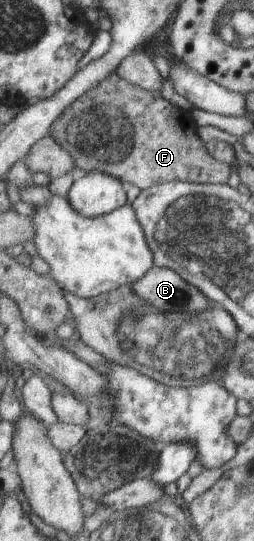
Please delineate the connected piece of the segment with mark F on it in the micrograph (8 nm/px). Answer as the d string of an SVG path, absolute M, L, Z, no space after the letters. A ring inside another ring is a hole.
M112 73L97 87L85 92L50 124L48 135L73 154L77 162L78 175L102 170L121 181L137 185L140 189L166 181L188 181L191 183L226 184L232 176L228 163L213 157L196 133L197 125L191 108L180 108L166 100L160 91L148 91L129 83L118 73Z

